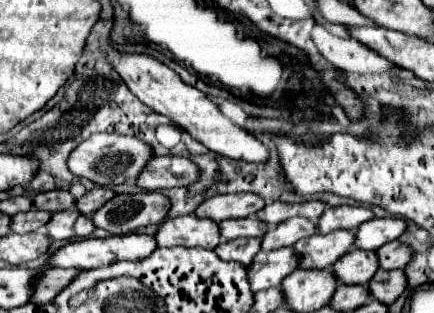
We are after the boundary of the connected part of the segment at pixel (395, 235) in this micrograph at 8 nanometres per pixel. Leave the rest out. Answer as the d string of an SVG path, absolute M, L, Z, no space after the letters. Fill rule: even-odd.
M374 218L364 222L356 232L356 248L362 250L378 250L380 246L398 240L408 230L402 218Z

